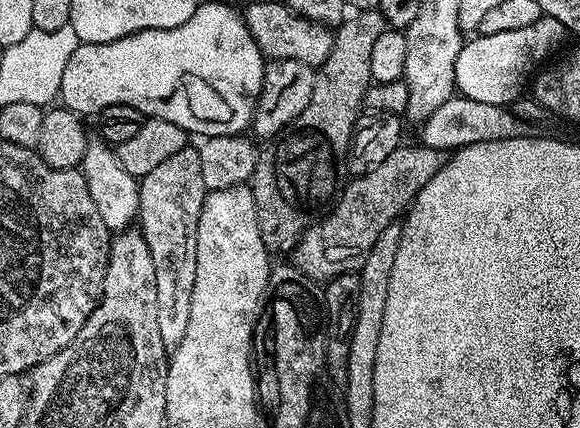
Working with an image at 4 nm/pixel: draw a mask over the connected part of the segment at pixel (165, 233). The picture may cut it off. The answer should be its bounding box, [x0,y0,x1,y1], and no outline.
[137,145,208,353]

